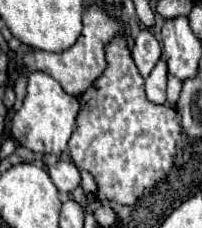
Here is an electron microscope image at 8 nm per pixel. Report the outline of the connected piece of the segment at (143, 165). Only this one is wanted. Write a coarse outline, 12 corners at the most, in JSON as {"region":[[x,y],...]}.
{"region":[[127,38],[77,98],[69,140],[97,200],[131,206],[163,180],[182,141],[153,104]]}

